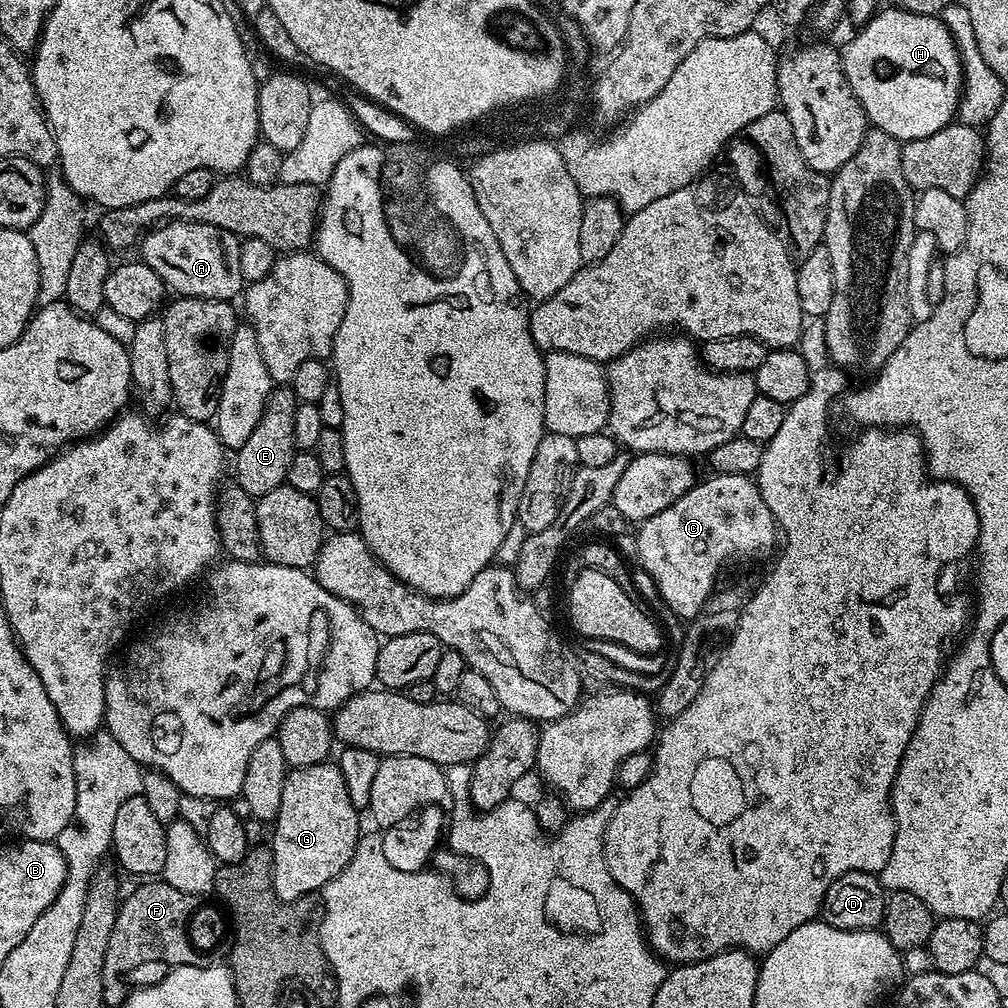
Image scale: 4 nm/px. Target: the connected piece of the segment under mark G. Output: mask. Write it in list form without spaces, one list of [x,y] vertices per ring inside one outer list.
[[[325,762],[293,768],[282,786],[282,806],[274,821],[274,831],[270,836],[272,850],[272,885],[283,900],[297,900],[311,896],[324,889],[337,874],[354,858],[354,850],[362,835],[360,829],[361,813],[350,802],[350,790],[346,790],[346,778],[342,778],[335,763]]]

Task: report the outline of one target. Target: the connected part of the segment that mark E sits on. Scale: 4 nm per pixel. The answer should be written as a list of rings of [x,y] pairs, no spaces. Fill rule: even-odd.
[[[273,387],[268,400],[264,403],[262,418],[258,422],[258,426],[254,426],[254,434],[250,434],[250,438],[246,438],[246,442],[242,442],[242,446],[235,449],[236,480],[234,480],[234,484],[235,487],[241,488],[247,496],[253,498],[265,496],[266,494],[270,494],[270,490],[280,487],[281,484],[287,481],[290,462],[294,458],[296,451],[298,451],[294,442],[294,414],[296,413],[297,403],[298,401],[291,387]]]

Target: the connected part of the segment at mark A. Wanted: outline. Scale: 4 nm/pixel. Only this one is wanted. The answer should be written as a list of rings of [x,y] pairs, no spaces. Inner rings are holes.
[[[170,220],[144,233],[139,241],[139,259],[158,278],[162,278],[165,289],[176,291],[177,297],[193,296],[194,298],[206,298],[207,300],[235,301],[243,293],[246,281],[242,278],[240,263],[240,241],[230,230],[222,230],[213,224],[195,224],[192,220]]]

